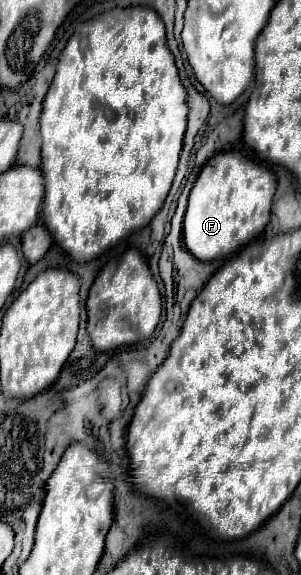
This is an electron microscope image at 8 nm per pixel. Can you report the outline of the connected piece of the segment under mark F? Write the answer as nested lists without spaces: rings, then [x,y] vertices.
[[[219,152],[203,166],[191,194],[183,222],[183,242],[197,260],[215,260],[235,254],[255,240],[267,226],[275,196],[275,176],[241,152]]]

